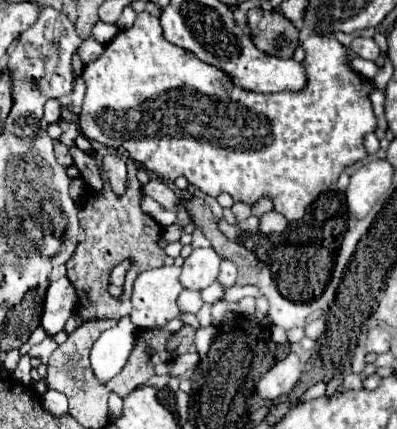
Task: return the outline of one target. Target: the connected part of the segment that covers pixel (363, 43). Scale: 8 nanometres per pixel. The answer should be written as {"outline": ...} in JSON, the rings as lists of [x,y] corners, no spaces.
{"outline":[[[361,36],[351,42],[351,50],[365,60],[377,60],[377,56],[381,54],[381,50],[373,38],[361,38]]]}

